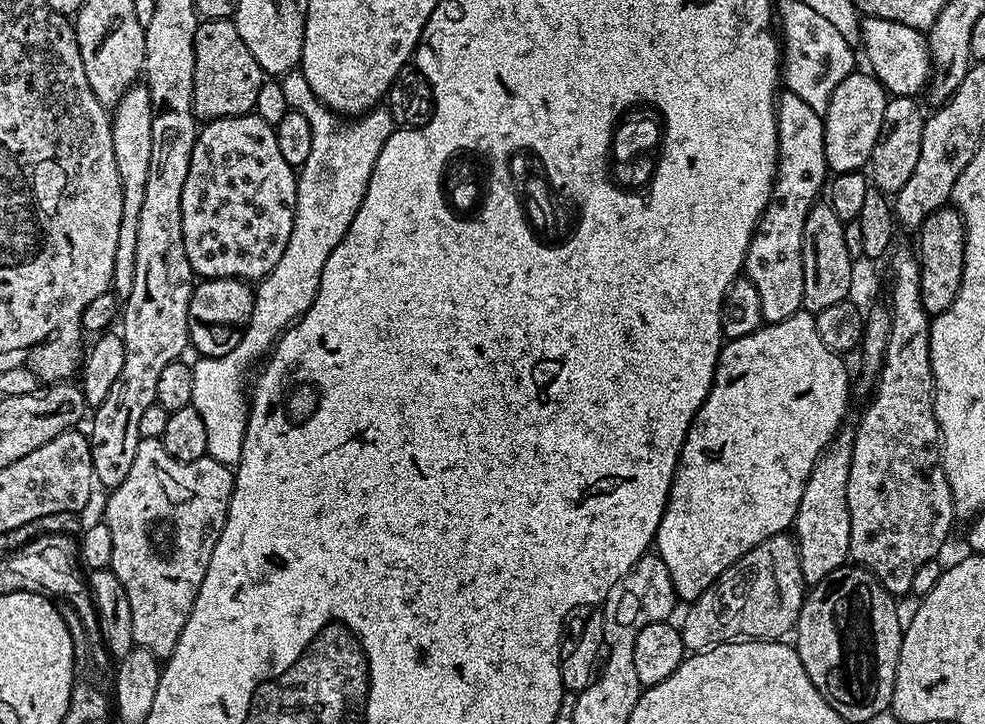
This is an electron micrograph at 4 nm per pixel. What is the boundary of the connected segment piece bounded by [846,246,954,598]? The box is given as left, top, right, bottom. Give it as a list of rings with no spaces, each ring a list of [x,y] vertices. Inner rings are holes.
[[[893,247],[892,285],[887,285],[886,309],[892,325],[885,348],[884,364],[874,384],[876,393],[860,420],[855,425],[853,462],[850,463],[849,485],[846,498],[850,506],[849,557],[865,568],[893,597],[908,596],[912,590],[914,574],[922,562],[937,559],[940,547],[952,528],[952,491],[944,473],[940,425],[936,422],[932,359],[930,358],[930,317],[920,297],[920,262],[915,251]]]

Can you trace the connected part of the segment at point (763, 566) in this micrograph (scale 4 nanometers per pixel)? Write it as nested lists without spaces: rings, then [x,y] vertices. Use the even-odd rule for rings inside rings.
[[[788,534],[771,536],[738,558],[697,600],[691,601],[692,609],[679,625],[680,637],[689,653],[704,652],[737,638],[780,640],[795,629],[805,595],[795,539]]]

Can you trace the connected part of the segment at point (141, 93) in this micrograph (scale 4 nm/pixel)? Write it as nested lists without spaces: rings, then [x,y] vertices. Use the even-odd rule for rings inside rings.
[[[137,82],[126,90],[111,115],[114,138],[114,162],[118,162],[118,178],[122,178],[122,226],[118,230],[118,250],[114,250],[114,274],[111,291],[117,297],[127,298],[130,286],[134,286],[134,258],[138,250],[138,214],[142,214],[142,197],[146,194],[146,177],[150,174],[150,150],[152,149],[152,107],[150,94],[143,83]]]

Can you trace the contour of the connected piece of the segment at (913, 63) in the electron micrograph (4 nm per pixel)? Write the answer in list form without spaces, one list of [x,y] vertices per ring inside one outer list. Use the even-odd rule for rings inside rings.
[[[877,16],[867,17],[861,23],[862,48],[872,63],[871,75],[884,85],[885,92],[892,96],[921,95],[922,89],[930,79],[930,57],[925,37],[910,26],[902,26],[902,22],[890,22]]]

